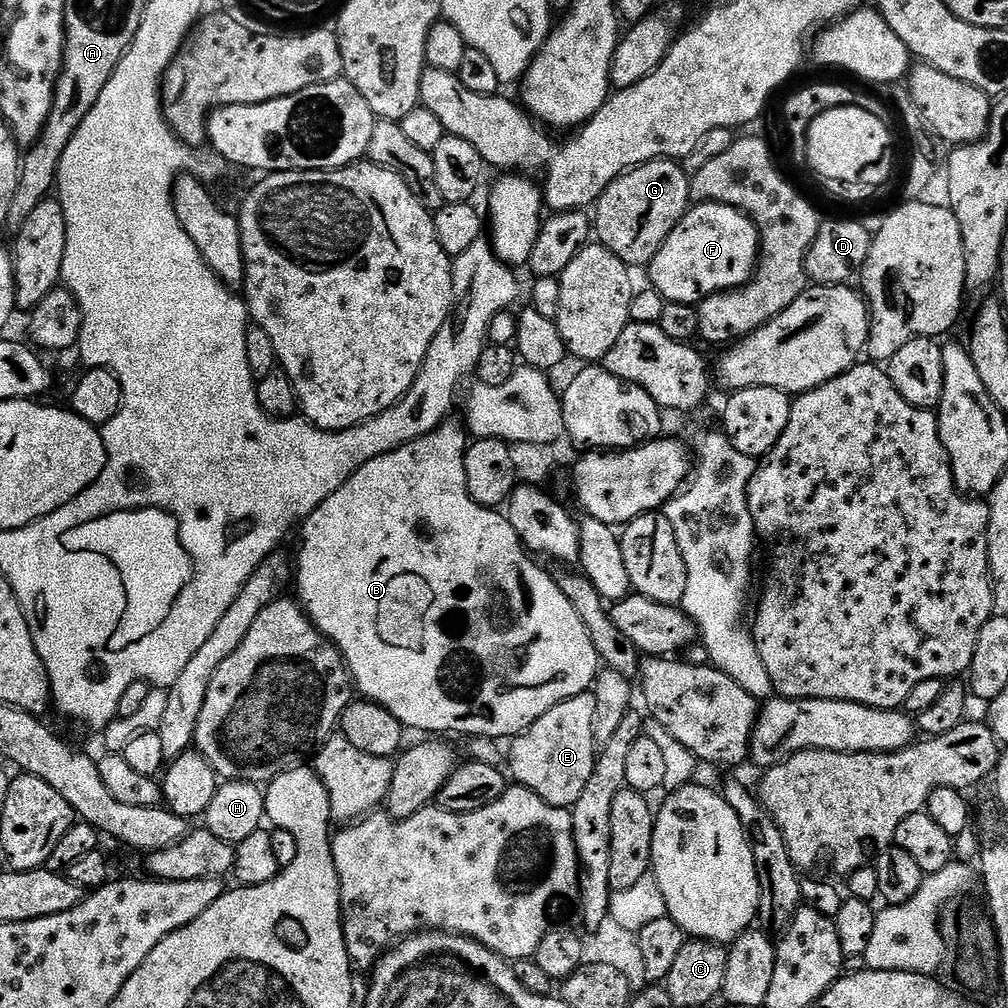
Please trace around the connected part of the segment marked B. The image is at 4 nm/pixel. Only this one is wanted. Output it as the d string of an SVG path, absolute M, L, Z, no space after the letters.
M445 422L430 434L366 462L366 466L357 470L337 492L322 502L322 506L308 515L302 524L304 537L300 540L300 557L294 560L295 595L300 607L311 616L316 629L340 649L348 664L348 672L352 675L355 691L363 699L373 700L390 710L390 714L394 714L394 718L398 718L405 729L417 728L420 732L428 732L424 734L457 732L463 738L515 738L538 722L546 710L587 691L599 673L599 656L574 606L570 606L570 601L566 599L566 594L562 594L555 579L551 575L547 576L535 564L537 561L526 551L520 535L514 526L510 526L507 515L495 508L484 508L474 502L474 498L470 498L464 465L470 436L463 423L452 423Z

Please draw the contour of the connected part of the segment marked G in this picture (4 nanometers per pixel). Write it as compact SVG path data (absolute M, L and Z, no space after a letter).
M651 160L649 164L631 168L617 178L594 205L594 232L599 243L622 263L643 269L688 211L689 183L689 173L675 160Z

